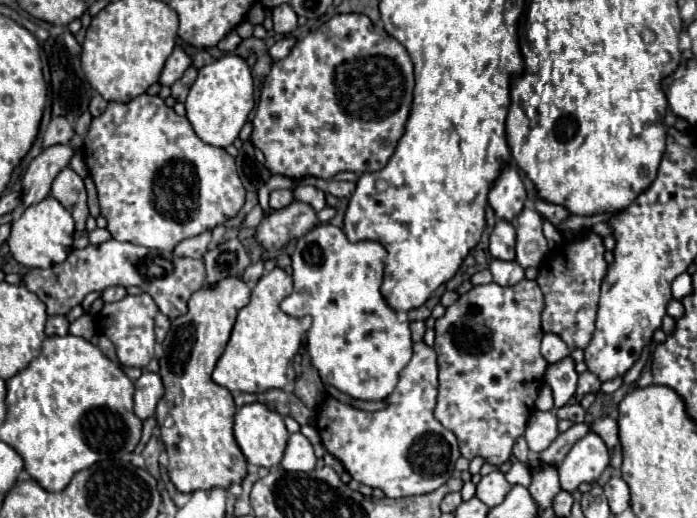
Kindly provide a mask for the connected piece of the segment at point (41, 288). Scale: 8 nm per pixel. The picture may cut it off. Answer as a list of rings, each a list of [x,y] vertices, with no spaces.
[[[109,240],[103,244],[89,244],[83,250],[73,250],[65,262],[55,264],[47,270],[31,270],[25,276],[25,286],[39,296],[47,306],[47,314],[67,314],[73,306],[81,304],[81,300],[89,292],[103,292],[109,286],[139,286],[143,292],[151,294],[159,310],[171,320],[185,314],[187,302],[193,292],[197,292],[205,282],[205,266],[201,260],[177,256],[175,252],[161,252],[143,248],[131,242]]]

